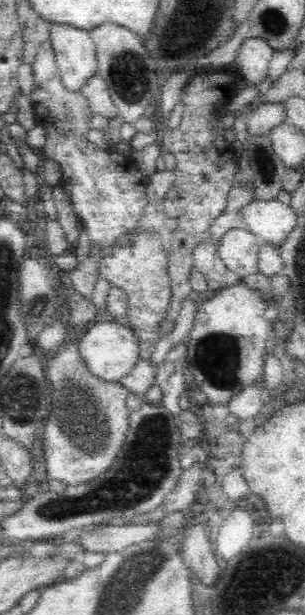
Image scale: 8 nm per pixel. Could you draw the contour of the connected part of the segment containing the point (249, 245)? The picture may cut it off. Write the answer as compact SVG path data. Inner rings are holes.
M244 227L228 229L214 244L231 279L242 279L255 273L255 256L259 241Z

